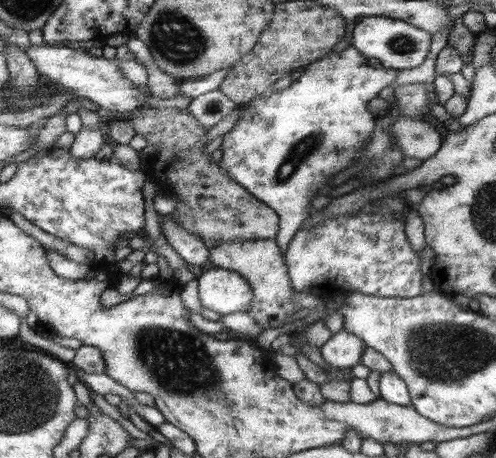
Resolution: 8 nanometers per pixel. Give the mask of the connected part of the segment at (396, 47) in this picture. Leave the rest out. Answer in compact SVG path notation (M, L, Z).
M383 16L361 18L355 23L352 32L352 47L360 52L364 58L377 59L387 69L411 69L417 67L429 51L431 34L417 29L405 21Z

